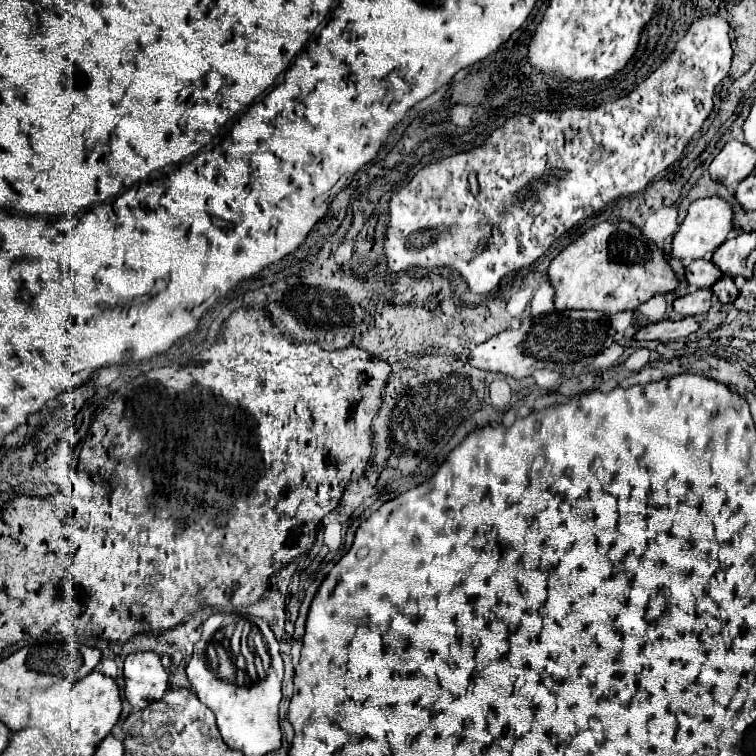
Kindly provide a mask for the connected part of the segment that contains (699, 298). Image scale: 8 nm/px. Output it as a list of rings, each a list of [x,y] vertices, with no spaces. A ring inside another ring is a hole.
[[[692,290],[690,294],[676,298],[674,300],[674,312],[678,312],[680,316],[696,316],[696,314],[706,314],[710,308],[710,290]]]

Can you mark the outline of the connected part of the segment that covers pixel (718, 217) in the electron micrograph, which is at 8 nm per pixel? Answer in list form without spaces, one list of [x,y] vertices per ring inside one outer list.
[[[702,198],[694,200],[688,208],[686,218],[682,220],[678,232],[672,240],[672,256],[676,260],[682,260],[684,264],[690,264],[692,260],[706,258],[710,260],[714,250],[726,240],[728,232],[732,230],[732,208],[722,198]]]

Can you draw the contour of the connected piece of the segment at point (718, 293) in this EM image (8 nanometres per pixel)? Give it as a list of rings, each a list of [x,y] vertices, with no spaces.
[[[722,276],[718,282],[714,282],[714,286],[710,290],[722,304],[730,304],[730,302],[734,302],[734,298],[738,298],[738,288],[734,286],[734,280],[728,276]]]

